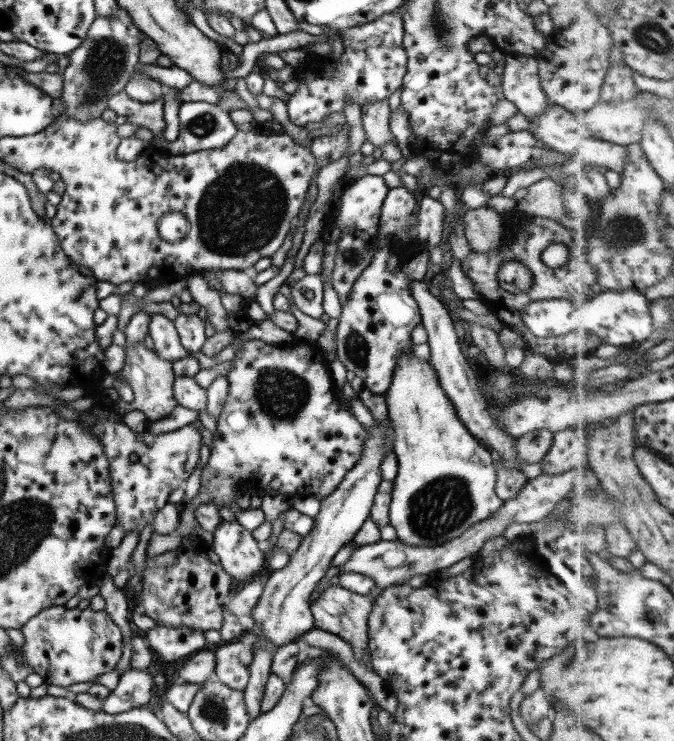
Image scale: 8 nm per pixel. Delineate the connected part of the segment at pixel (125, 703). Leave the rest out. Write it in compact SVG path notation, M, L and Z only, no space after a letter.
M128 668L119 675L116 689L102 699L102 711L116 715L145 707L152 700L152 676L146 670Z

